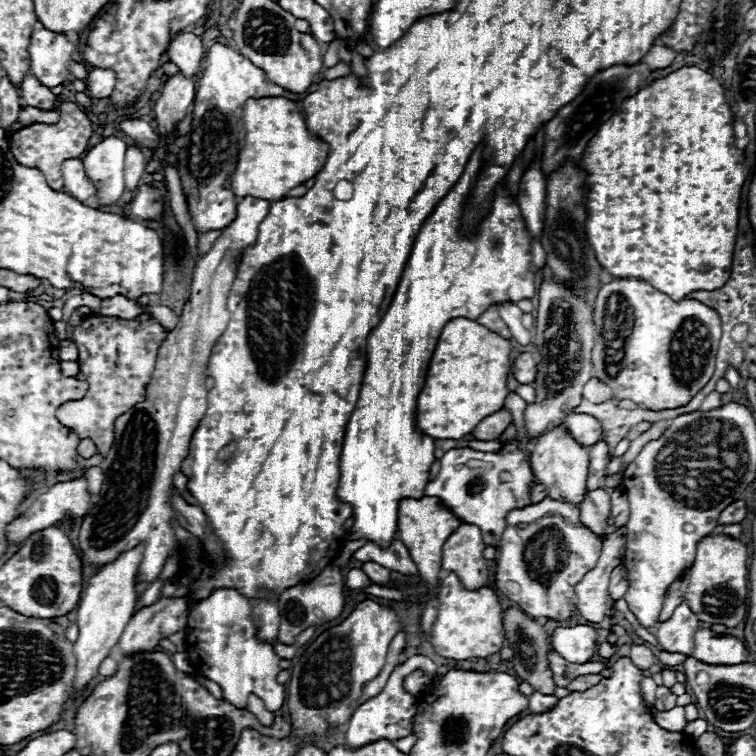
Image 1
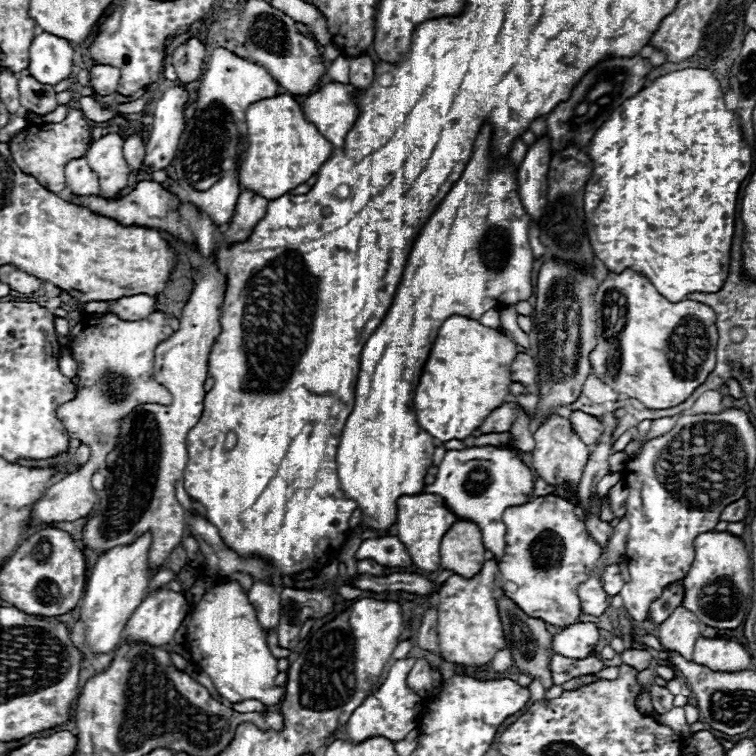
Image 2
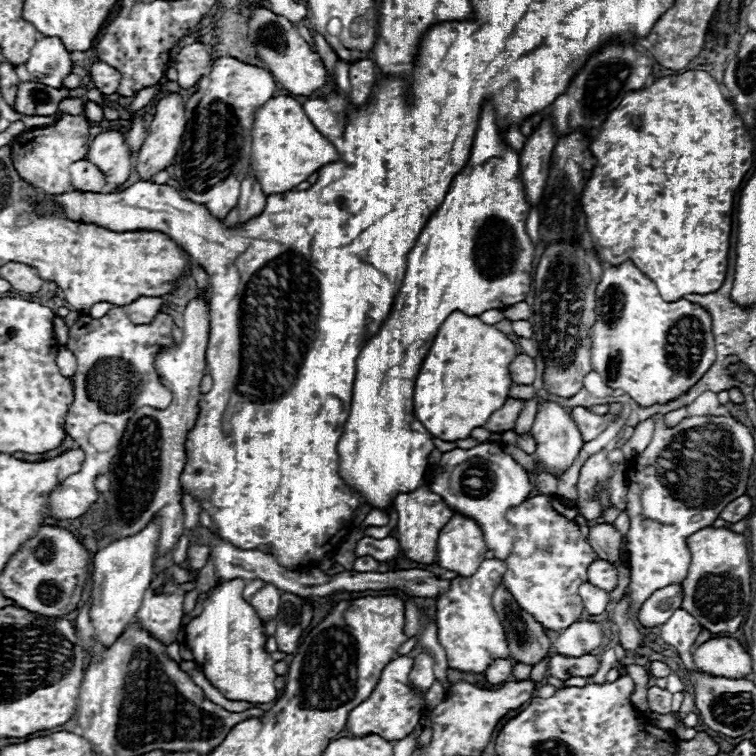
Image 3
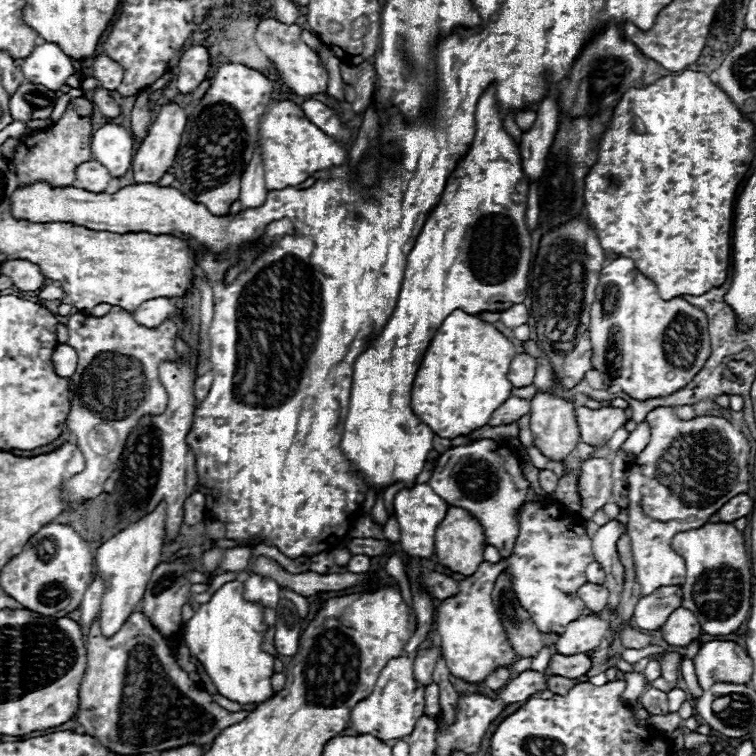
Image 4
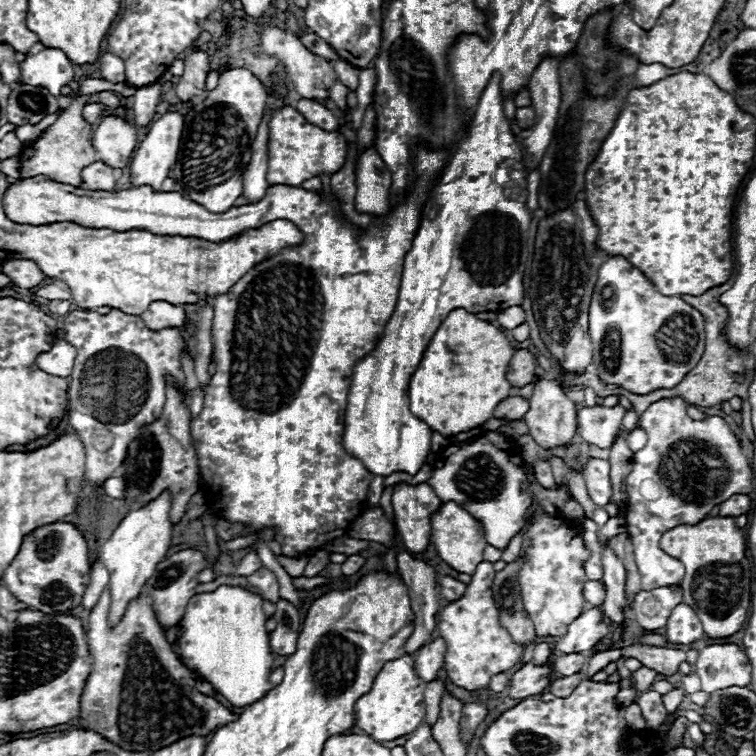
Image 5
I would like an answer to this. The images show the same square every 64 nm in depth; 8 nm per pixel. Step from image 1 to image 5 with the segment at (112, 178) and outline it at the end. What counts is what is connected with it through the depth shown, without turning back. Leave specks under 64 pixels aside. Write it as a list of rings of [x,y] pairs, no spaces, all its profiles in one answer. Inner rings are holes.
[[[106,116],[92,136],[92,146],[104,164],[110,168],[124,168],[138,144],[136,126],[118,116]]]

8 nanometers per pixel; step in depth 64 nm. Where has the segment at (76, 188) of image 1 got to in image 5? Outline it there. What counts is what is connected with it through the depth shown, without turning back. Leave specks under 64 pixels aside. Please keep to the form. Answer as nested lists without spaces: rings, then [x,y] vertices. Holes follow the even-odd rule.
[[[92,162],[86,168],[82,168],[82,186],[114,190],[114,186],[116,186],[114,170],[110,166],[106,166],[104,162]]]

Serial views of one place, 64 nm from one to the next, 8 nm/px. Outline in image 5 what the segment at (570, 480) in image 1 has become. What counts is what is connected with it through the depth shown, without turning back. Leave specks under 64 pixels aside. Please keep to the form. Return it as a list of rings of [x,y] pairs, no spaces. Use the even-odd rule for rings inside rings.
[[[536,380],[534,394],[528,402],[530,402],[530,410],[522,416],[522,420],[530,428],[530,436],[536,440],[538,446],[558,448],[558,446],[572,444],[572,438],[576,436],[576,410],[578,408],[560,386],[556,386],[552,380]]]

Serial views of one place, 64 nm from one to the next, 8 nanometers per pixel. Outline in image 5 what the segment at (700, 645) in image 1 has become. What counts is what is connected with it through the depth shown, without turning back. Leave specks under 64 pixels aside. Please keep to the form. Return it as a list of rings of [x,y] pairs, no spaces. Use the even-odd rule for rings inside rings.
[[[712,644],[698,652],[694,672],[704,692],[750,684],[750,660],[736,644]]]

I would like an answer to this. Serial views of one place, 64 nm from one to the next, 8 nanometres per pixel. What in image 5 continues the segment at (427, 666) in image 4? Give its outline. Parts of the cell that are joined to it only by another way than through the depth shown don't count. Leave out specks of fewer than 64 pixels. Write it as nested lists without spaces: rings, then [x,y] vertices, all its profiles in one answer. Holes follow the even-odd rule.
[[[436,638],[434,642],[422,646],[416,652],[416,672],[424,682],[432,682],[440,666],[444,664],[444,654],[446,654],[446,644],[442,638]]]

